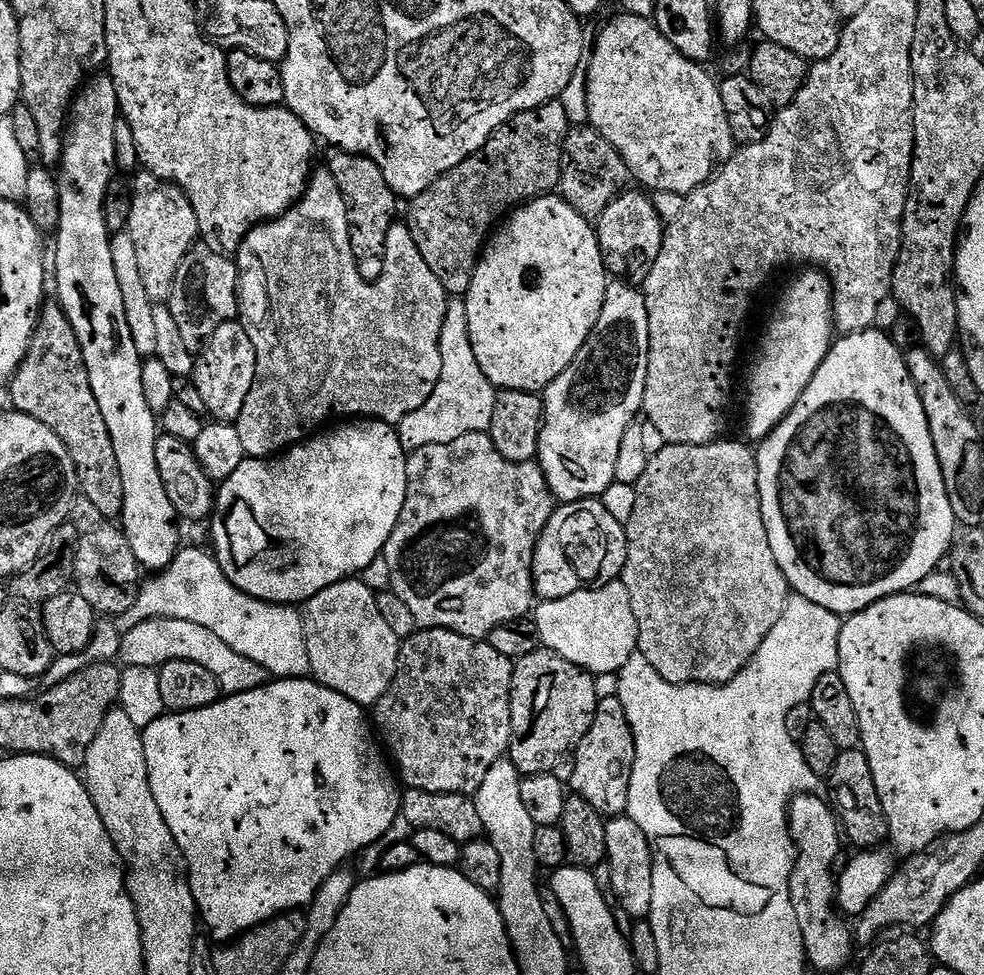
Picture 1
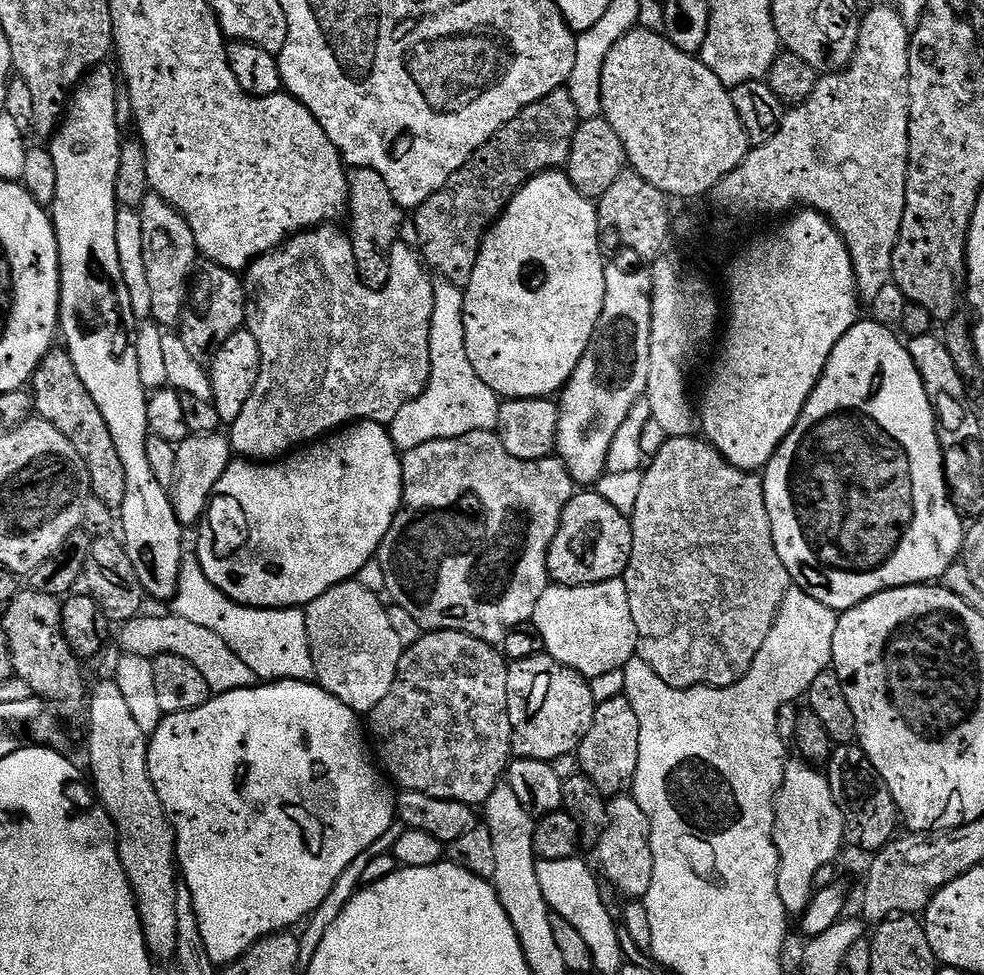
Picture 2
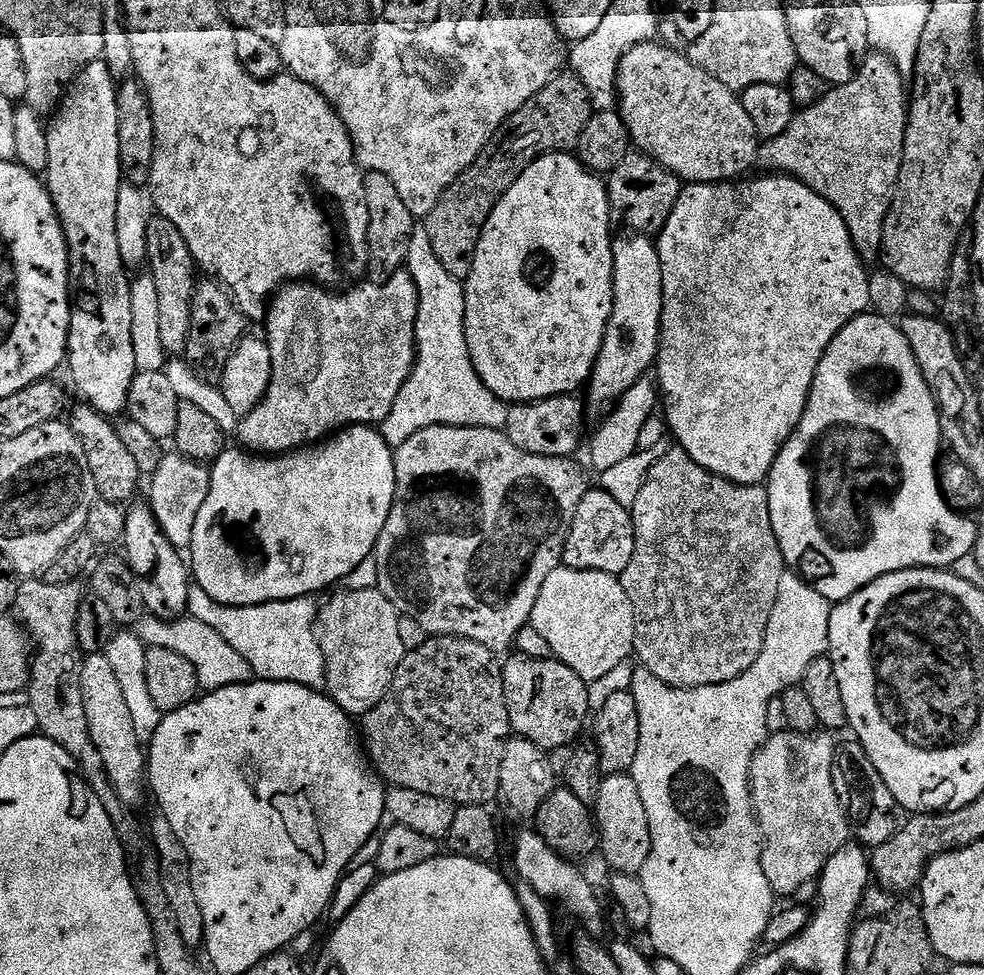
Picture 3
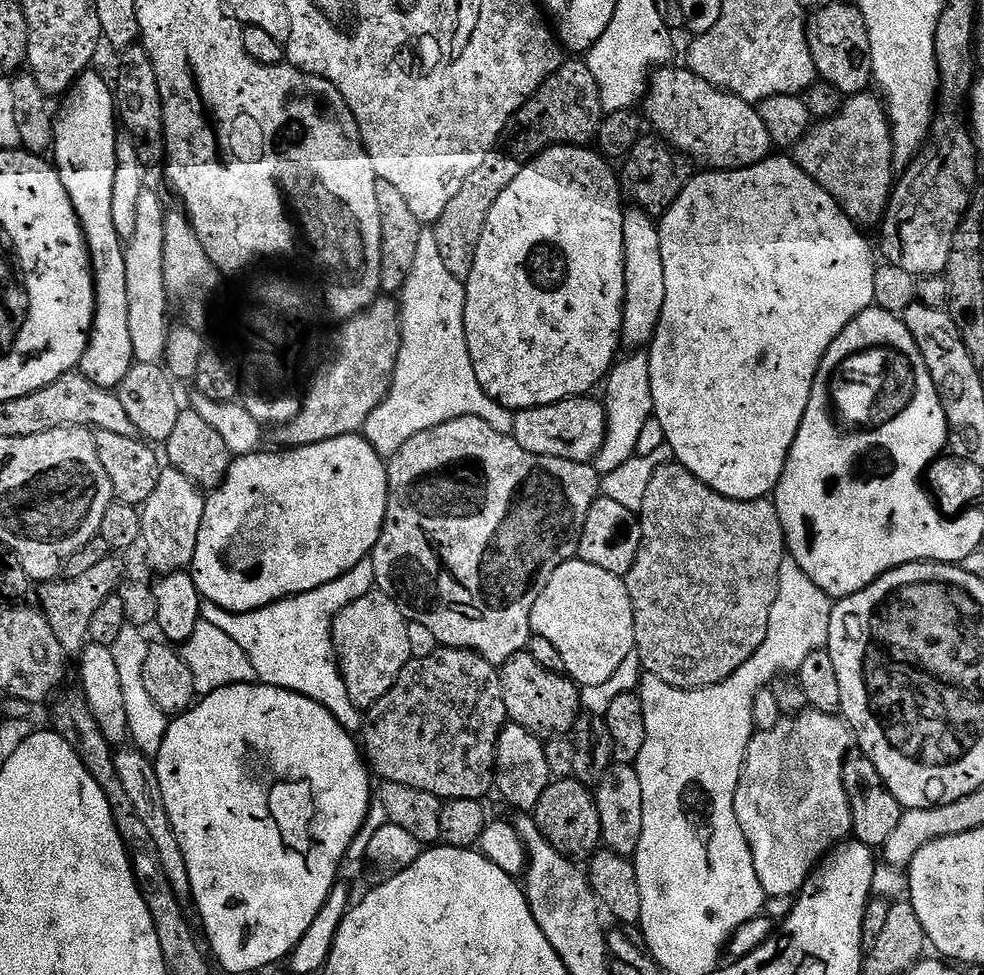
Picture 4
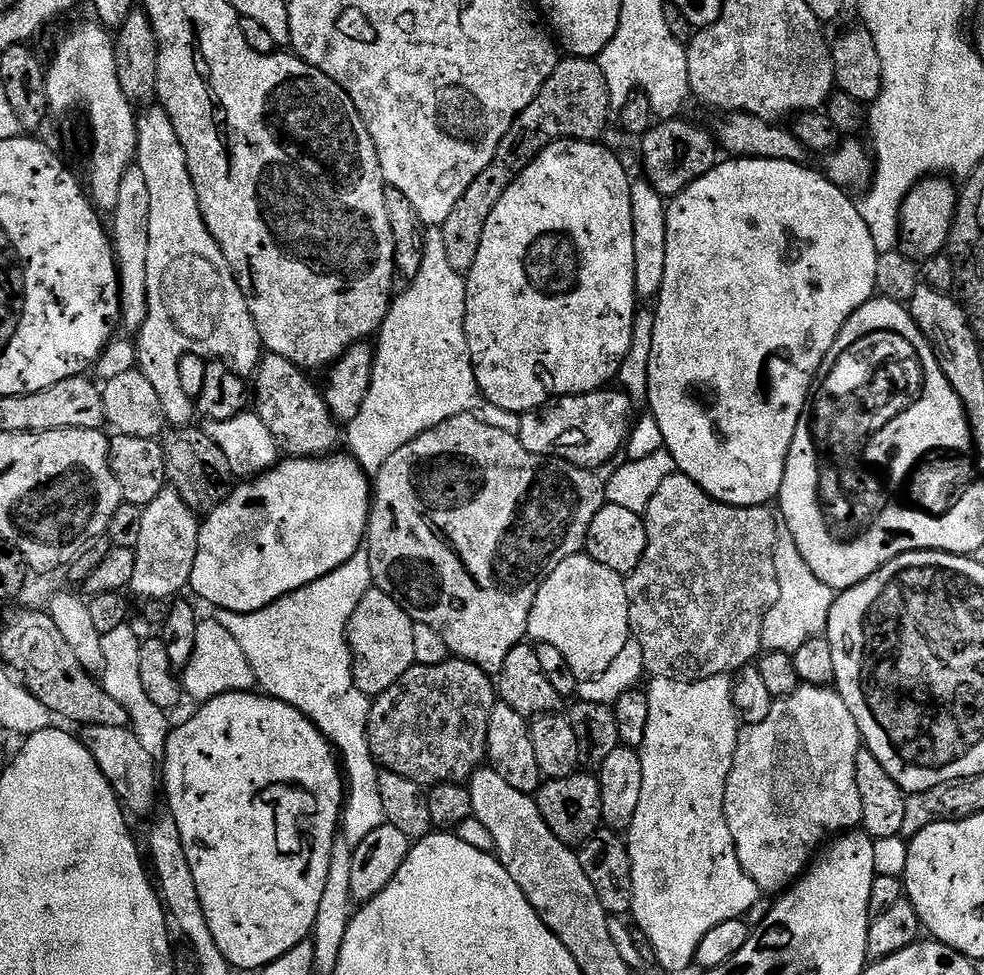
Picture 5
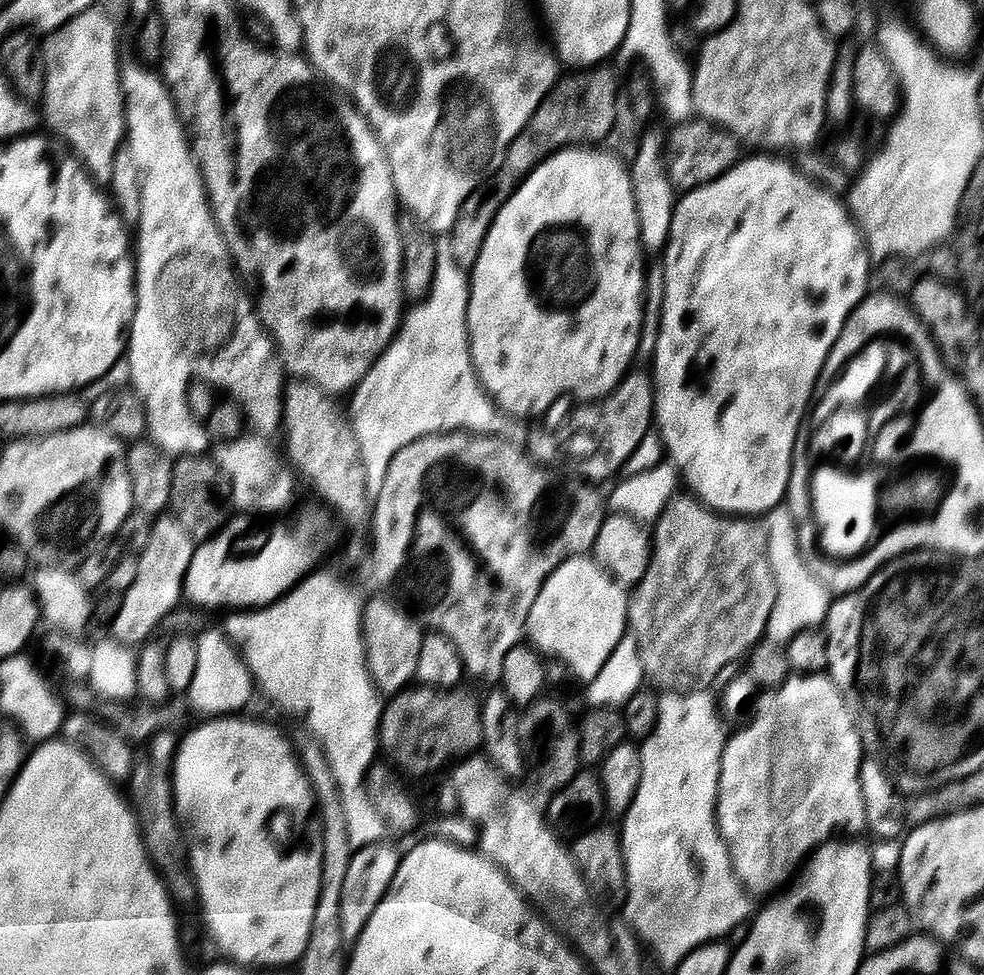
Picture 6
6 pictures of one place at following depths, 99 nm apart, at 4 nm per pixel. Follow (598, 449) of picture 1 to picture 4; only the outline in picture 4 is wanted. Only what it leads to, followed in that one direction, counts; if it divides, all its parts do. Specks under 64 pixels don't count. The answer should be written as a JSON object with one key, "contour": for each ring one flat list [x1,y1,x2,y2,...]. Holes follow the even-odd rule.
{"contour":[[641,207,625,211,622,222,624,243,624,313,620,338,628,350,640,350,651,345,656,335,662,302,666,302,666,270,662,270,662,242,660,229,654,217]]}

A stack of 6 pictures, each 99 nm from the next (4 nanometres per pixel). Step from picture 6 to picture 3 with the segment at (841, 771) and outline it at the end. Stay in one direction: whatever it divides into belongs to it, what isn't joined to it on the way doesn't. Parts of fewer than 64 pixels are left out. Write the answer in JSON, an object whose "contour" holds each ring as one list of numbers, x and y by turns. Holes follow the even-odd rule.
{"contour":[[784,731,769,735,752,759,752,811,760,823,764,849,760,861,766,882,770,882,773,892,780,898,794,895,811,880,813,883,829,858,850,842,848,815,844,813,838,790,834,790,834,754,838,744,831,738,828,734]]}

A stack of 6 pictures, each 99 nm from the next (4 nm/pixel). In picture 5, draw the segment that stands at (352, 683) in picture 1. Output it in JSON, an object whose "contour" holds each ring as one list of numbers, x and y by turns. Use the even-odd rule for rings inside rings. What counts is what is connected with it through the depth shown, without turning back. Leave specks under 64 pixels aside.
{"contour":[[373,586,366,598,358,602,358,610,354,610,348,623,348,645,352,651,354,682,362,694,369,698,382,695,416,663,414,628,415,623,406,610,402,610,402,606,398,606,398,602,394,602,394,598,390,598,390,594,381,588]]}

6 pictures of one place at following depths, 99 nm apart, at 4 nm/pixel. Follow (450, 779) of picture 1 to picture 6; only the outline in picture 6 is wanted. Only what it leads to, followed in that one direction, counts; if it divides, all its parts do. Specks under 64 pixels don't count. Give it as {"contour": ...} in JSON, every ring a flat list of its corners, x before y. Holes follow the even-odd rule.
{"contour":[[416,686,391,697,385,703,384,717,380,720,383,755,401,764,406,771,424,776,446,767,451,760,452,764,475,753,484,742,484,727,480,721,482,704,470,693,458,691]]}

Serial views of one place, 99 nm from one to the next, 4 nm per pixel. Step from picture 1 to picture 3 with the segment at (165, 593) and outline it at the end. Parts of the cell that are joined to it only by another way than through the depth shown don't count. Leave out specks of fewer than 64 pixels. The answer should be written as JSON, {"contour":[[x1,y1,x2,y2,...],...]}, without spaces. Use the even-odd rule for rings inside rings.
{"contour":[[194,586,190,590,187,615,198,622,206,622,211,626,246,662,250,662,252,673,262,680,277,680,287,684,301,684,307,688,323,689,326,685,326,666,322,658,322,650,318,646,315,635,310,634,310,612,308,616,309,597,299,596,293,600,271,600,269,604,251,604,250,607,234,607,229,604,220,604,202,586]]}

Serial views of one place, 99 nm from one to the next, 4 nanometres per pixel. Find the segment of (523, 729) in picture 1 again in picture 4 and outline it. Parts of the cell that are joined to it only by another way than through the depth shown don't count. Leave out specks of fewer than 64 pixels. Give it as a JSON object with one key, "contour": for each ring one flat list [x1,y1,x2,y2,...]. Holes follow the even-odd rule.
{"contour":[[525,650,510,658,506,663,499,665,500,681,502,682,502,698,506,702,508,720,511,723,530,730,534,735,541,738,563,737,571,733,574,722,581,714,581,689,575,680,567,675,551,672,531,657]]}

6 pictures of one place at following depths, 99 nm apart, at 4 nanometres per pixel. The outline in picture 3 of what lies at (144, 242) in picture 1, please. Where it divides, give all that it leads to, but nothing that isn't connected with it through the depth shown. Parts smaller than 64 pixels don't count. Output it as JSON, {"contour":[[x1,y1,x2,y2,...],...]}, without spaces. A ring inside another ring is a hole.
{"contour":[[153,218,148,224,148,270,154,278,158,295,158,334,164,351,170,356,183,355,189,342,190,318,195,292,195,261,186,246,186,238,178,234,178,226,163,218]]}

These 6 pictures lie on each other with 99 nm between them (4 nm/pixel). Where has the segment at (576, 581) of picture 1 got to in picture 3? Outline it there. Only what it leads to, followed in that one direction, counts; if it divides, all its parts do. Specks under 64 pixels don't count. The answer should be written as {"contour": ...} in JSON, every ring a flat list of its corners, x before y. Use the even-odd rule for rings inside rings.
{"contour":[[593,487,578,505,578,514,574,514,574,526,570,526,570,538,566,538,563,567,619,576,626,566,630,566,634,550,635,530,631,511,619,505,601,487]]}

